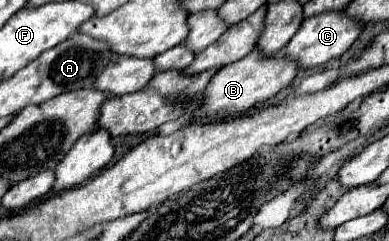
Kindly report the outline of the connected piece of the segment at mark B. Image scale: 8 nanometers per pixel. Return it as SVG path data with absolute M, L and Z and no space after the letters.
M251 51L247 57L239 59L237 63L231 63L215 73L215 77L209 81L201 111L205 121L221 121L227 117L237 117L249 111L251 107L265 103L267 99L275 97L281 89L285 89L297 75L295 63L281 59L281 57L269 57L269 59L259 59L259 51Z

